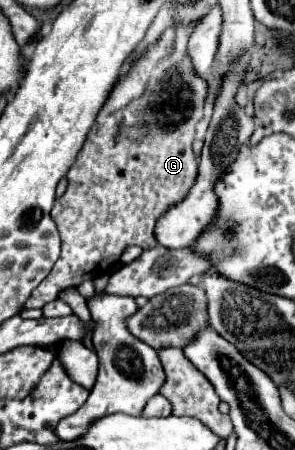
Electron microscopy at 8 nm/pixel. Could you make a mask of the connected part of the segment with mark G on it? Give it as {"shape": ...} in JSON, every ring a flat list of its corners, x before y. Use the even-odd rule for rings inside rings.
{"shape":[[196,21,190,27,168,29,160,43,152,45,138,59,132,73,114,87,112,95,100,109,96,123,76,157,76,163,66,173,68,189,60,199,56,199,52,207,52,219,62,237,62,253,50,275,36,287,24,305,26,309,44,307,46,303,54,301,62,289,78,287,88,279,104,275,114,263,118,263,122,251,130,245,138,245,142,249,158,247,154,235,158,219,170,207,182,203,188,197,198,173,196,157,192,153,192,139,196,123,204,117,206,107,206,81,192,75,192,67,184,55,184,47,194,25]]}

